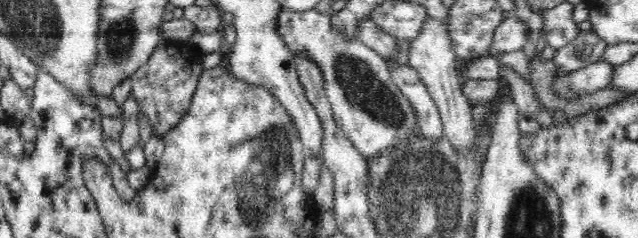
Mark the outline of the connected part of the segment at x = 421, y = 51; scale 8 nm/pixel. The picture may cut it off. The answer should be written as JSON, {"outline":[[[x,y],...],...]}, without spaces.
{"outline":[[[428,17],[421,33],[413,39],[408,47],[408,65],[415,68],[425,83],[431,98],[439,109],[444,137],[447,142],[461,154],[471,150],[476,143],[477,127],[473,118],[473,103],[467,100],[462,91],[462,77],[457,73],[457,59],[451,45],[448,27],[437,19]]]}

